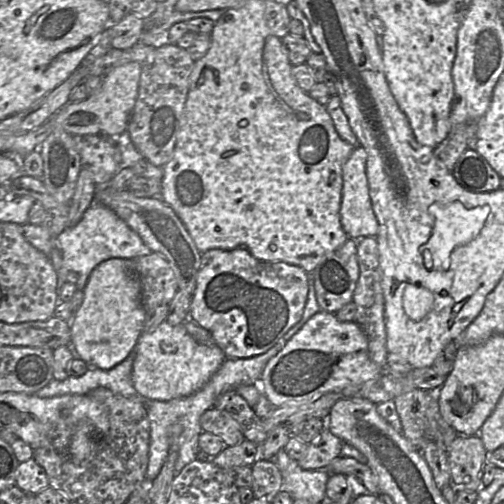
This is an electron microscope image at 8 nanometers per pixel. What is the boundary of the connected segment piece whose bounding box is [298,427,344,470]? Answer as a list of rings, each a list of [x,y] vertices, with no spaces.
[[[326,427],[314,442],[308,444],[306,455],[300,459],[298,463],[304,470],[325,470],[335,458],[341,456],[343,443],[339,437],[335,436],[329,428]]]

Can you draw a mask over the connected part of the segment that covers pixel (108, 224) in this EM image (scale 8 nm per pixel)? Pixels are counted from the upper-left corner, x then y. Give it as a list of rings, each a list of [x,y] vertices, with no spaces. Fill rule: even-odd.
[[[93,203],[85,211],[78,224],[63,230],[56,237],[56,243],[61,249],[63,260],[62,267],[57,271],[57,305],[59,302],[64,302],[60,300],[60,292],[63,284],[67,282],[66,276],[70,270],[79,273],[80,277],[76,286],[78,290],[84,291],[91,272],[101,262],[111,258],[136,259],[152,252],[141,237],[113,210],[98,203]]]

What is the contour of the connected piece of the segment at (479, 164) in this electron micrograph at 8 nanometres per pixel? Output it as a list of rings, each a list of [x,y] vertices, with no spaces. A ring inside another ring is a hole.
[[[468,148],[457,160],[453,170],[457,183],[474,193],[500,189],[500,176],[474,149]]]

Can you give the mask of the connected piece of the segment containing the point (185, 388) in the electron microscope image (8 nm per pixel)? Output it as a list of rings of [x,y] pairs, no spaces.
[[[167,321],[151,333],[143,332],[134,352],[133,385],[143,397],[157,401],[192,395],[211,379],[227,359],[216,343],[202,345],[186,331],[183,324],[171,325]]]

